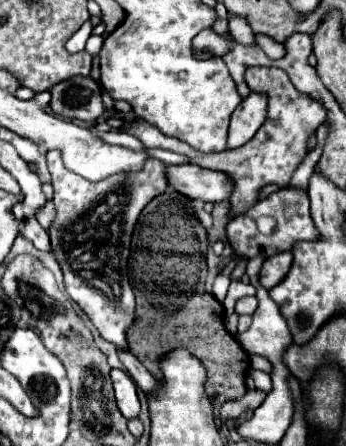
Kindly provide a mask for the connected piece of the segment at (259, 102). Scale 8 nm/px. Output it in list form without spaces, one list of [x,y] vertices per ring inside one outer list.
[[[249,92],[247,98],[235,108],[229,126],[229,142],[227,148],[239,148],[259,130],[259,126],[267,118],[267,94]]]

